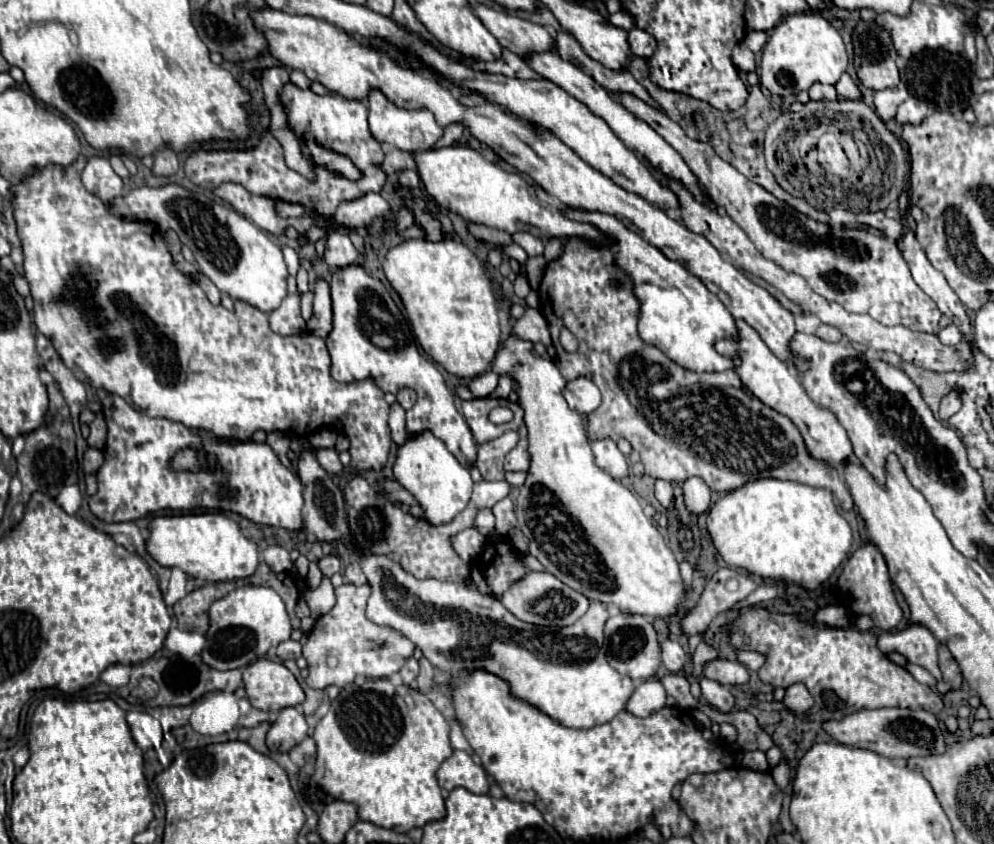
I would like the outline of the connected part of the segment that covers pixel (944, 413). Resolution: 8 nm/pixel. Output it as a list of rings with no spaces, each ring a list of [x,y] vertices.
[[[952,389],[952,391],[946,393],[944,399],[940,401],[940,419],[948,419],[948,417],[952,417],[956,411],[960,411],[960,407],[962,407],[960,391]]]

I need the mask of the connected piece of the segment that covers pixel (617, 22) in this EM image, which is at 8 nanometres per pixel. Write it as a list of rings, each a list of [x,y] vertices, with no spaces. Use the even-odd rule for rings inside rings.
[[[621,10],[615,14],[610,15],[608,21],[610,21],[610,23],[616,27],[626,29],[626,31],[629,31],[635,26],[634,17],[625,10]]]

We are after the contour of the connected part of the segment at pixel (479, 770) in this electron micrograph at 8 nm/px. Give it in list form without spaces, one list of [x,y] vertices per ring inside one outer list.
[[[454,751],[450,759],[446,759],[438,773],[438,783],[444,789],[464,787],[472,793],[488,793],[488,775],[480,763],[466,751]]]

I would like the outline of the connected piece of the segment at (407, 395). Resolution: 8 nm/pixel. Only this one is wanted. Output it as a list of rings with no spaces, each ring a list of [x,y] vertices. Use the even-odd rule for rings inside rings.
[[[402,389],[396,397],[398,397],[398,403],[400,403],[404,409],[414,407],[414,403],[416,403],[416,391],[414,391],[414,389]]]

